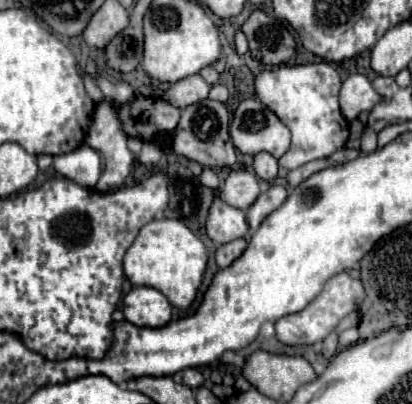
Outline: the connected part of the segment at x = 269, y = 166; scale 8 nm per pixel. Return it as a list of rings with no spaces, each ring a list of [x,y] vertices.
[[[265,152],[259,156],[253,156],[253,166],[257,176],[265,182],[265,190],[271,188],[271,182],[277,178],[277,160],[273,156],[267,156]]]

